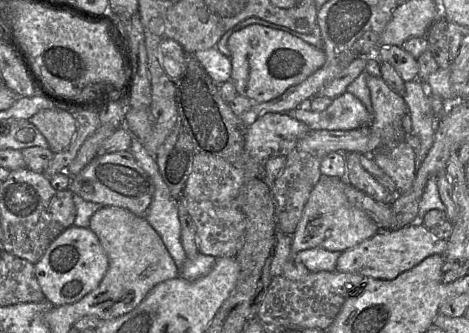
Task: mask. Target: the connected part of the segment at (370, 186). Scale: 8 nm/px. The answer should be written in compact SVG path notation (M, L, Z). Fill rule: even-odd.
M357 152L345 153L345 180L355 188L372 197L375 201L391 204L397 195L377 182L374 177L361 165Z

